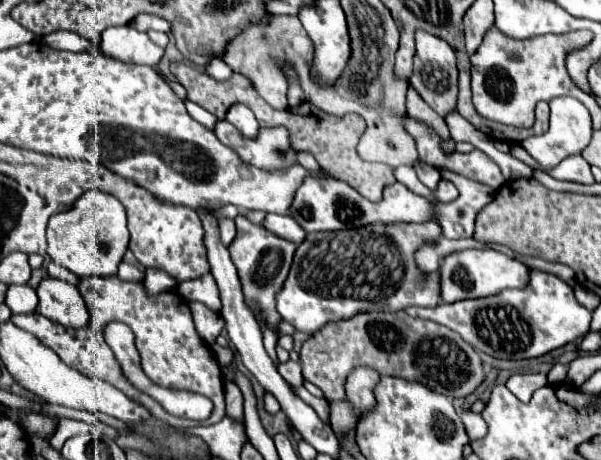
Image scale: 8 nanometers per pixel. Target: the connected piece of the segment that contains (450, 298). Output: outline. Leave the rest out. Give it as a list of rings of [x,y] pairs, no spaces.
[[[464,249],[446,255],[440,263],[440,297],[444,303],[454,303],[462,299],[474,299],[474,297],[488,297],[494,295],[494,291],[502,289],[514,289],[514,287],[526,287],[528,283],[528,267],[520,261],[514,261],[498,251],[478,251],[478,249]]]

